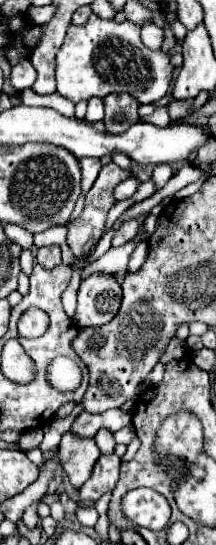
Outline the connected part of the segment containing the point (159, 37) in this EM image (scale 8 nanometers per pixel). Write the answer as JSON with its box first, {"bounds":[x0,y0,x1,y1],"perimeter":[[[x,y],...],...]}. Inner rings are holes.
{"bounds":[141,23,163,49],"perimeter":[[[153,23],[141,27],[141,41],[149,49],[159,49],[161,43],[163,43],[163,29],[157,27],[157,25],[153,25]]]}

